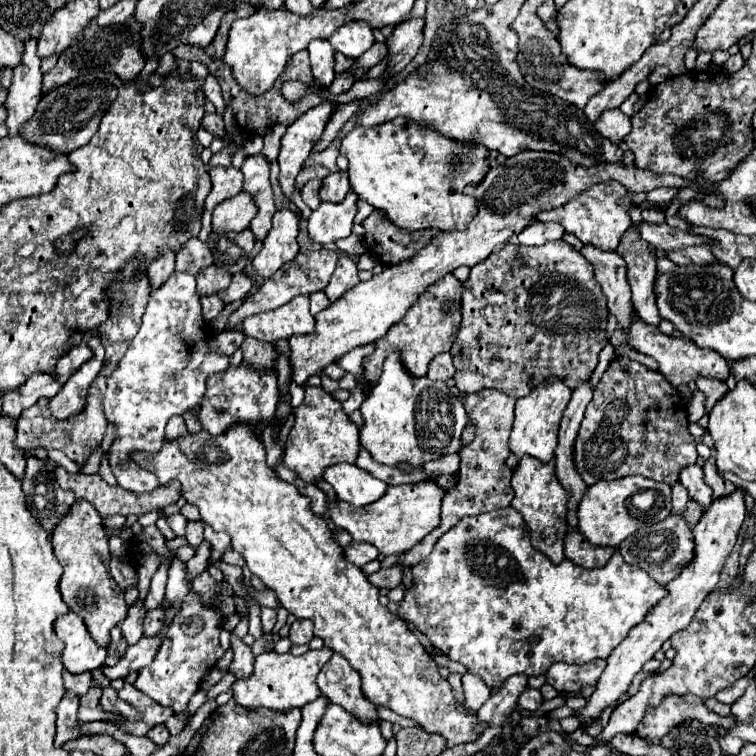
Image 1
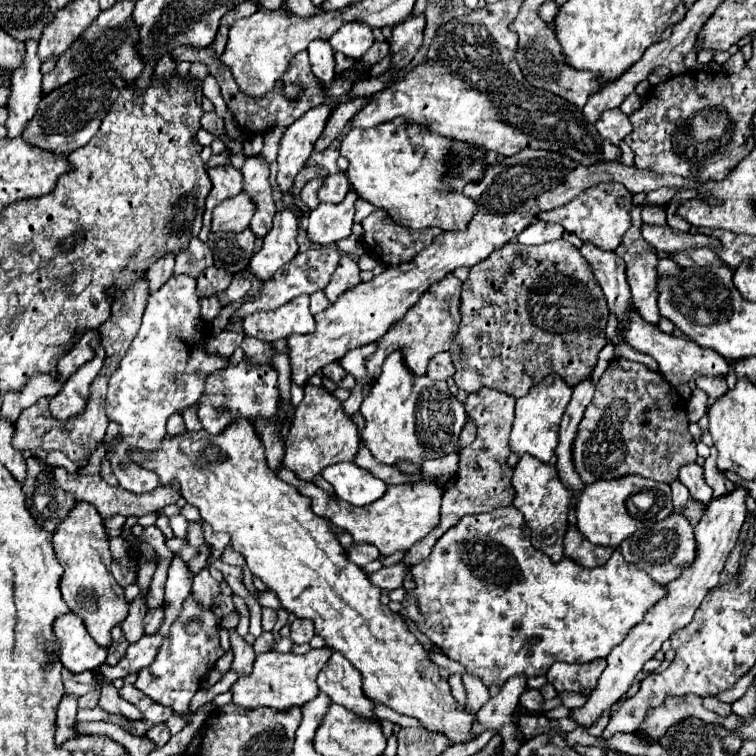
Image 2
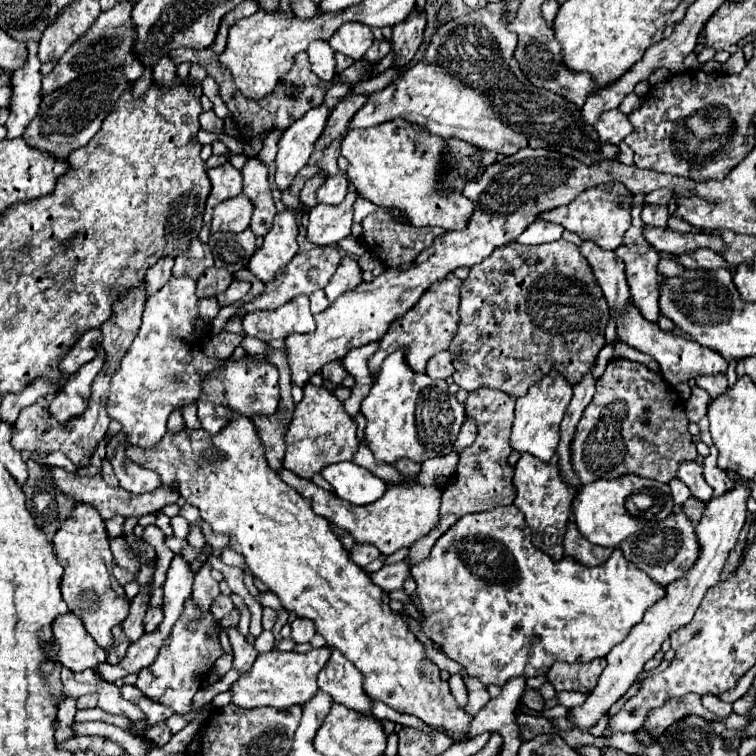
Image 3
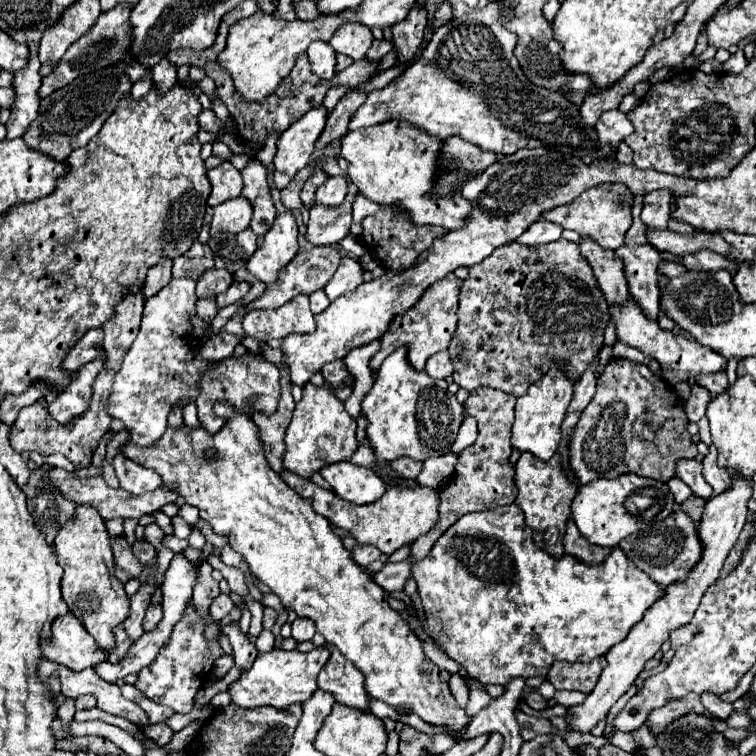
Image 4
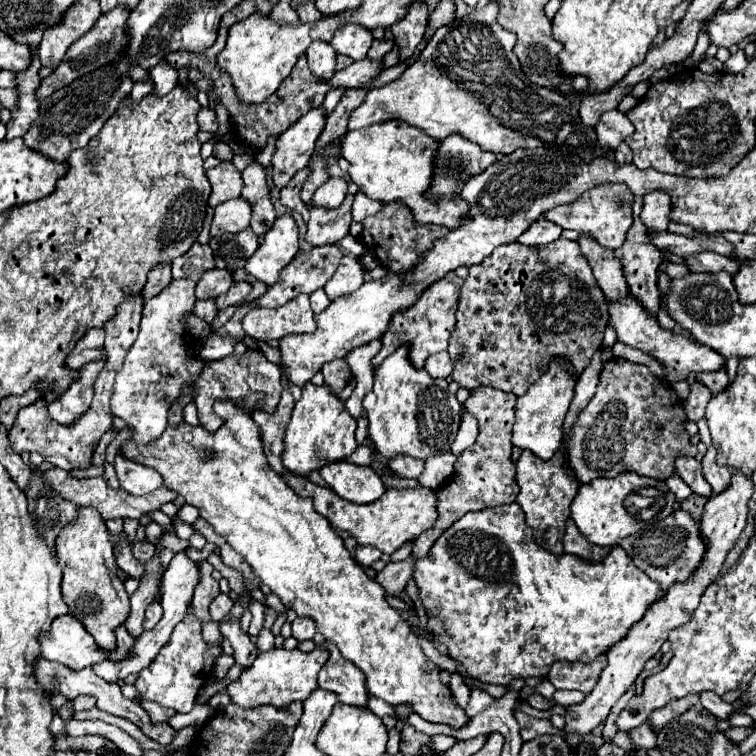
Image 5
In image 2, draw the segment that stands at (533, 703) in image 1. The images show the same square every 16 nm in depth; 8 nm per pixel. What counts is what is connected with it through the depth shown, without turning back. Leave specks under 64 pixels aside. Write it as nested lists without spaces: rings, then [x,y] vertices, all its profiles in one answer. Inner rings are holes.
[[[528,688],[528,690],[520,696],[518,706],[520,706],[520,708],[524,708],[524,710],[530,710],[530,712],[536,712],[536,710],[540,710],[540,708],[542,708],[542,702],[544,702],[544,698],[542,698],[540,690]]]

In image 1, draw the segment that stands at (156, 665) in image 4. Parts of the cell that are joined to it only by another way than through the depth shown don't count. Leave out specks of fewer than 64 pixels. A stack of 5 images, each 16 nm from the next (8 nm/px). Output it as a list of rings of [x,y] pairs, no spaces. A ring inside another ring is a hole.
[[[194,590],[188,592],[188,596],[184,598],[184,604],[180,604],[180,616],[176,616],[176,620],[172,620],[172,628],[168,628],[168,636],[164,636],[156,658],[152,660],[152,664],[140,668],[138,680],[134,682],[134,686],[140,692],[144,692],[146,696],[150,696],[152,700],[156,700],[158,704],[170,706],[176,714],[184,712],[186,706],[188,706],[188,700],[198,690],[198,684],[200,684],[202,676],[206,672],[210,672],[216,666],[216,662],[224,656],[224,650],[218,642],[220,624],[222,624],[222,616],[212,606],[206,606],[196,596]],[[188,614],[192,614],[192,616],[196,614],[204,620],[204,628],[196,636],[186,636],[184,630],[182,630]]]

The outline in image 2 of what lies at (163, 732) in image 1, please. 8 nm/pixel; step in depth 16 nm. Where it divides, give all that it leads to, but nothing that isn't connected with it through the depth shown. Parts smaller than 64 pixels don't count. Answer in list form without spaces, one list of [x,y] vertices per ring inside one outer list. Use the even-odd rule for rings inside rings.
[[[156,724],[154,728],[148,730],[146,734],[156,746],[164,746],[168,740],[170,740],[170,730],[166,728],[166,724]]]

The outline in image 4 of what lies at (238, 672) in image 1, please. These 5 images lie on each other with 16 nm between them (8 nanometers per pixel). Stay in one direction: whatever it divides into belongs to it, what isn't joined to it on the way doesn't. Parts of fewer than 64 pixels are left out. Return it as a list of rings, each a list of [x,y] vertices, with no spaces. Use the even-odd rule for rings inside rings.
[[[238,624],[222,626],[220,630],[228,636],[228,640],[230,640],[232,648],[234,648],[234,666],[236,666],[236,668],[240,668],[240,672],[250,670],[250,668],[252,668],[252,664],[254,664],[254,660],[256,660],[256,656],[258,656],[258,652],[256,652],[254,644],[252,644],[252,642],[248,642],[248,638],[240,632]]]

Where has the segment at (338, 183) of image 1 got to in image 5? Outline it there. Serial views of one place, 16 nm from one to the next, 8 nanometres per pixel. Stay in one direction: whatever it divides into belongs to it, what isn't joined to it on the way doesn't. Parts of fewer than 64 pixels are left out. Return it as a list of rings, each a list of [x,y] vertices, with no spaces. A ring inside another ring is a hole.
[[[330,178],[326,184],[322,184],[312,200],[312,208],[314,206],[326,206],[326,208],[336,208],[342,204],[342,200],[348,194],[348,186],[344,178]]]

